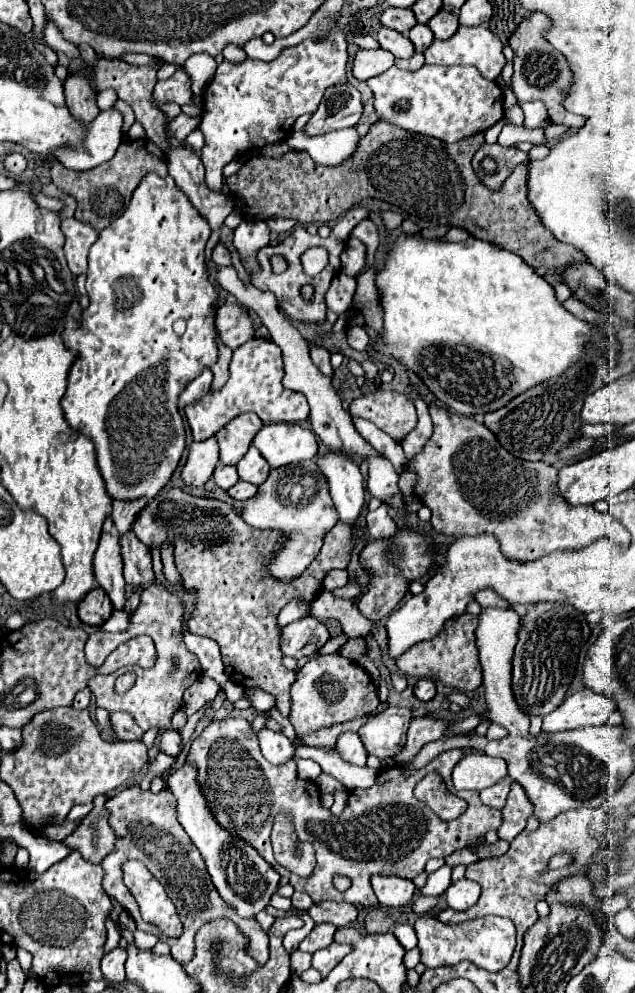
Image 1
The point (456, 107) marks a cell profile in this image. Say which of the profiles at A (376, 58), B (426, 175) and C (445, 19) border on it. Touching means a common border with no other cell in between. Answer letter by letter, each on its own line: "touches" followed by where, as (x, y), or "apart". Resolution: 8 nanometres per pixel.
A: touches (379, 73)
B: touches (425, 135)
C: apart

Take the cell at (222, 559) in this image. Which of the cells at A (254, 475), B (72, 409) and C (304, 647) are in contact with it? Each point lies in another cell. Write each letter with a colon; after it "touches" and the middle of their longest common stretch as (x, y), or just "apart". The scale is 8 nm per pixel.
A: apart
B: touches (157, 493)
C: touches (279, 642)

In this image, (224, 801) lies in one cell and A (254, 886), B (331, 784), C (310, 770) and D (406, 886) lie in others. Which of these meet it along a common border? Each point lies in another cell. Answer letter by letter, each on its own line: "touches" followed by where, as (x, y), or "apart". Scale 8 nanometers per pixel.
A: touches (224, 825)
B: touches (317, 786)
C: touches (298, 775)
D: touches (372, 886)

